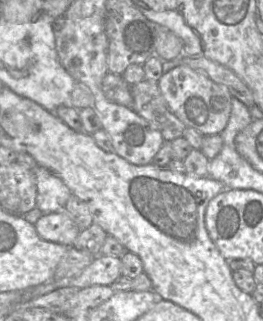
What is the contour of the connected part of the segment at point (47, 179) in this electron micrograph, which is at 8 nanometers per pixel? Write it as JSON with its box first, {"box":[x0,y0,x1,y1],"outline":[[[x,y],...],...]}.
{"box":[34,164,72,214],"outline":[[[38,164],[34,172],[37,185],[36,207],[43,214],[63,210],[72,194],[70,189],[57,175]]]}

